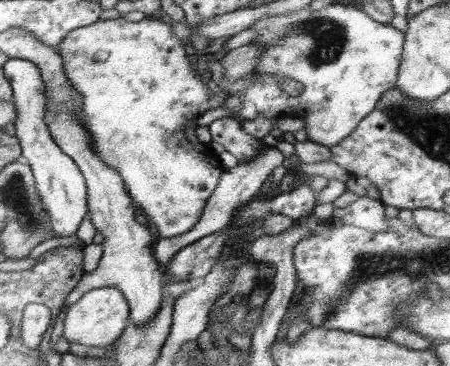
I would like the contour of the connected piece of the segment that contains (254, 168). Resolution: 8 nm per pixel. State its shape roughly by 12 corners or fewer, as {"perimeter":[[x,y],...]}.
{"perimeter":[[263,145],[248,162],[223,169],[204,212],[187,233],[161,239],[163,267],[200,237],[222,230],[252,201],[284,156]]}

